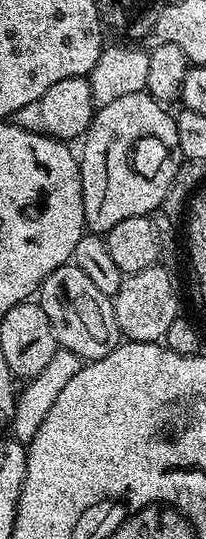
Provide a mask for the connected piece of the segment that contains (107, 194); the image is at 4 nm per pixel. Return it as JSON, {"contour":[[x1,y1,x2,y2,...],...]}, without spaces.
{"contour":[[129,92,129,96,96,109,81,142,83,154,81,150,78,155,83,220,88,231,103,236,113,224,121,224,129,216,151,216,160,209,173,176,184,162,181,144,177,144,175,114,167,110,146,92]]}

